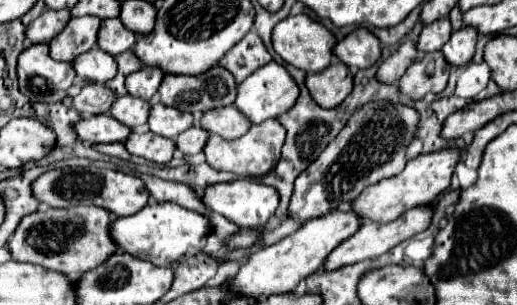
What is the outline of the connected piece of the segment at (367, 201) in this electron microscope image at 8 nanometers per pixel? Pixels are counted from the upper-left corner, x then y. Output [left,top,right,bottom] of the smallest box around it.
[351,150,459,224]

